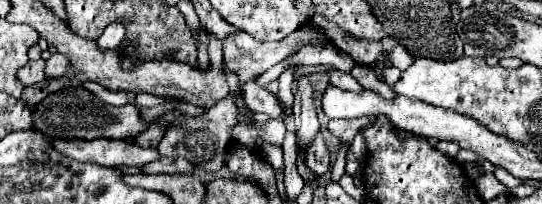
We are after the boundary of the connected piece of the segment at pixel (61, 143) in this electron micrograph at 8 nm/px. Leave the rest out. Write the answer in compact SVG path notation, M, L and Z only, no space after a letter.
M54 139L52 147L62 155L80 161L80 163L96 163L102 167L142 167L158 159L156 149L144 149L138 145L128 145L120 139Z

